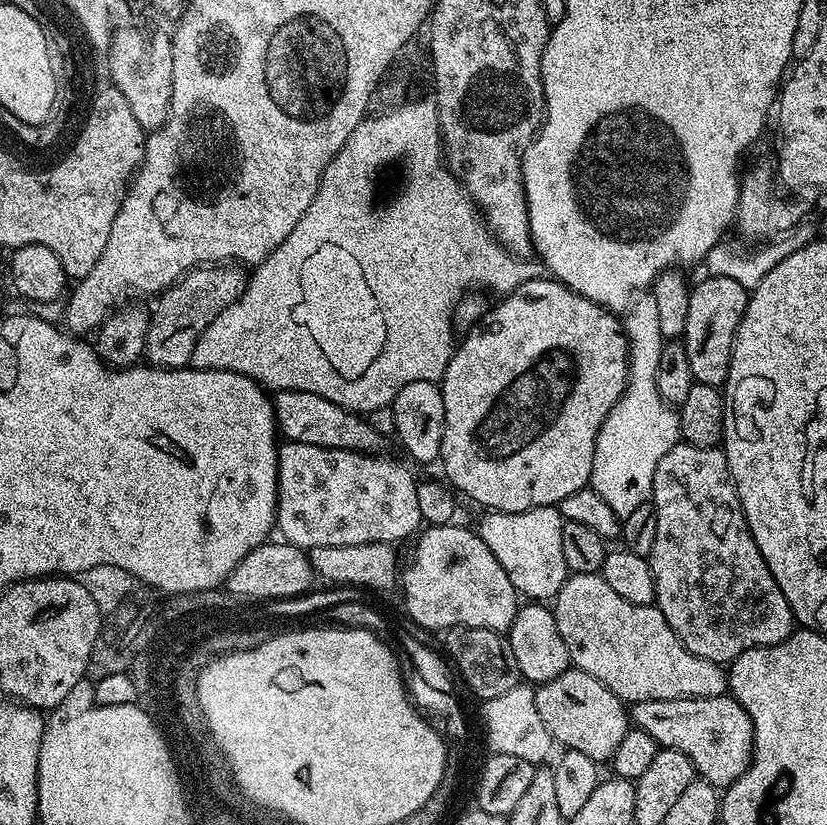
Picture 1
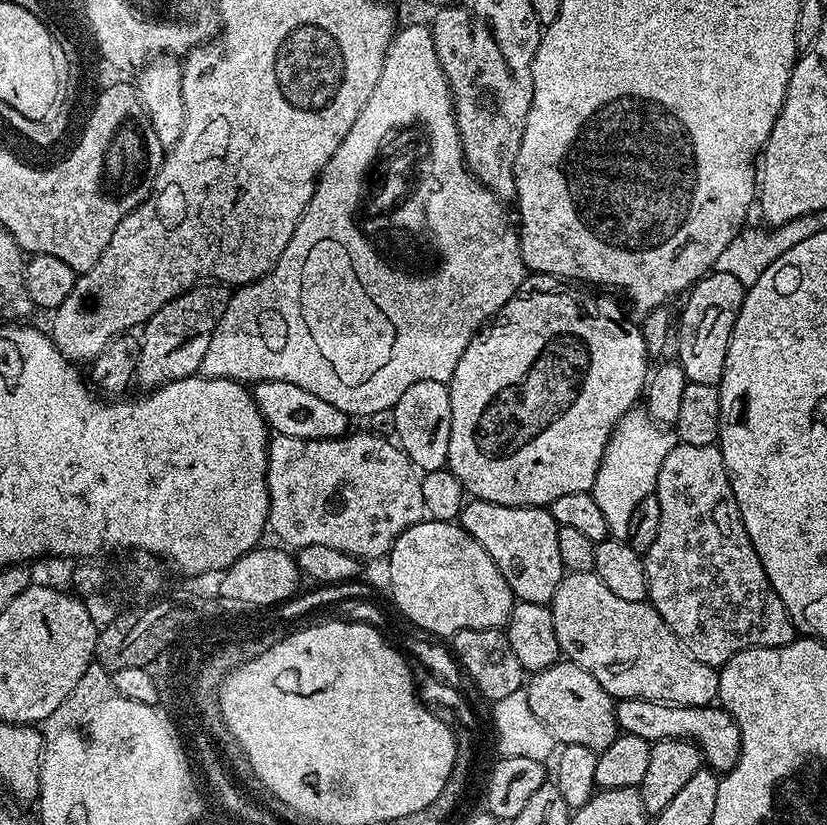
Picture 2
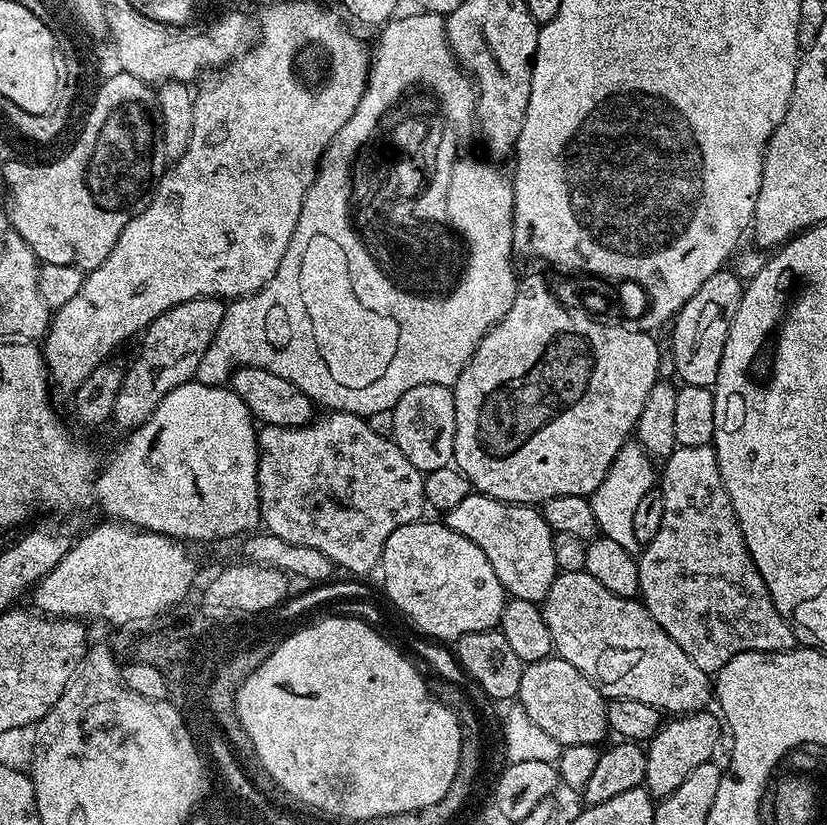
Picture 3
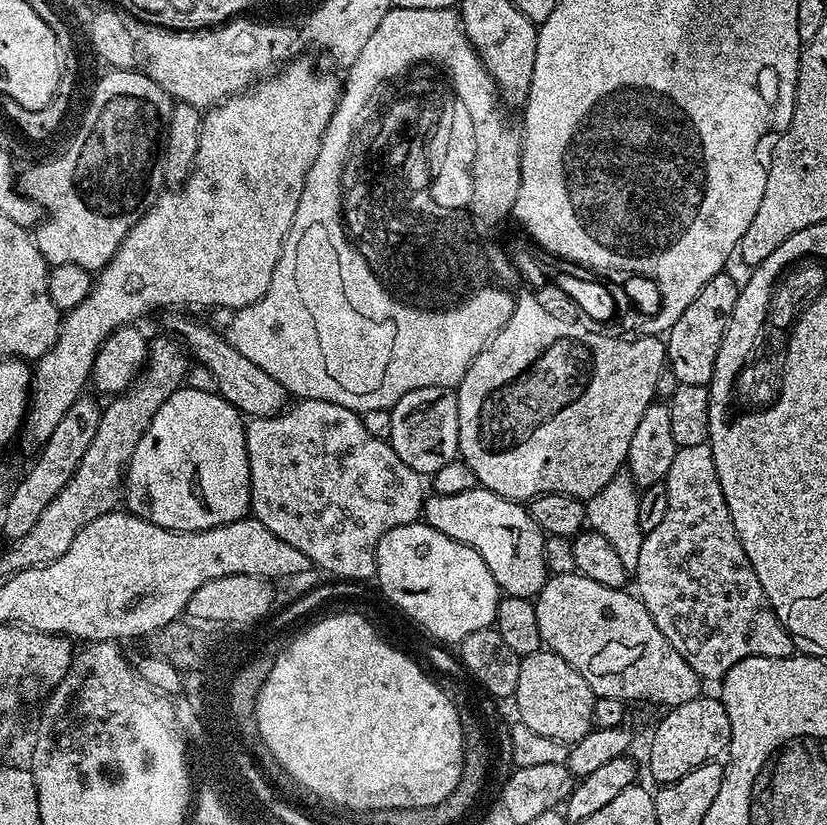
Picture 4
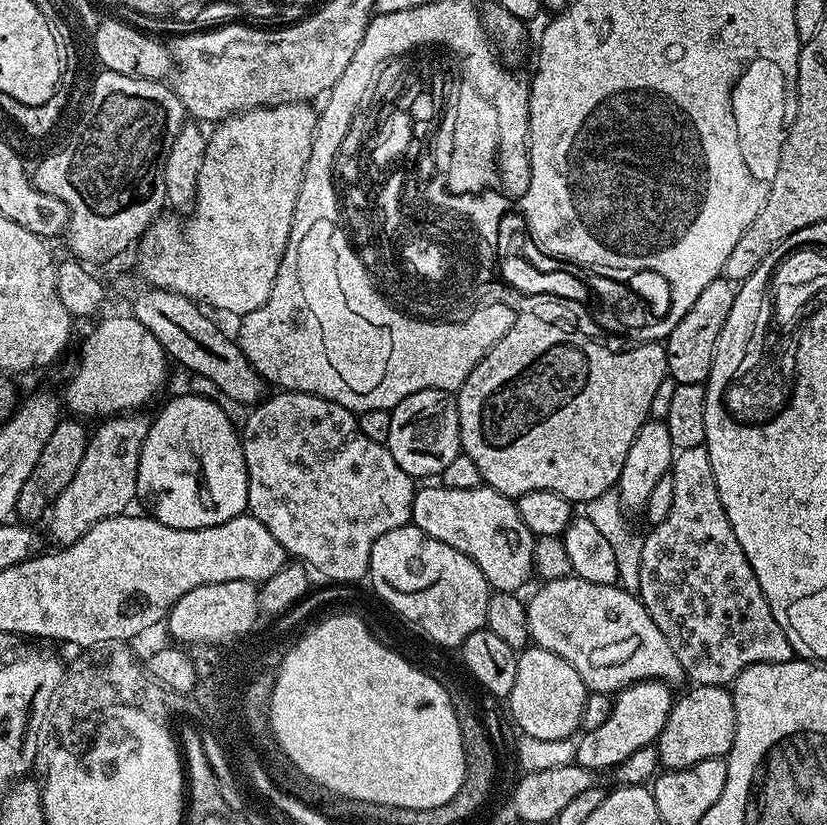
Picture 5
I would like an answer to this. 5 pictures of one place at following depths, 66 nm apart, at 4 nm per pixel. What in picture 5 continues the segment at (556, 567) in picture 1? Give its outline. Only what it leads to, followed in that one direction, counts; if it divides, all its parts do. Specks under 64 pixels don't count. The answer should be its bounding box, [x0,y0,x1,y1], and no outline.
[411,486,536,593]

